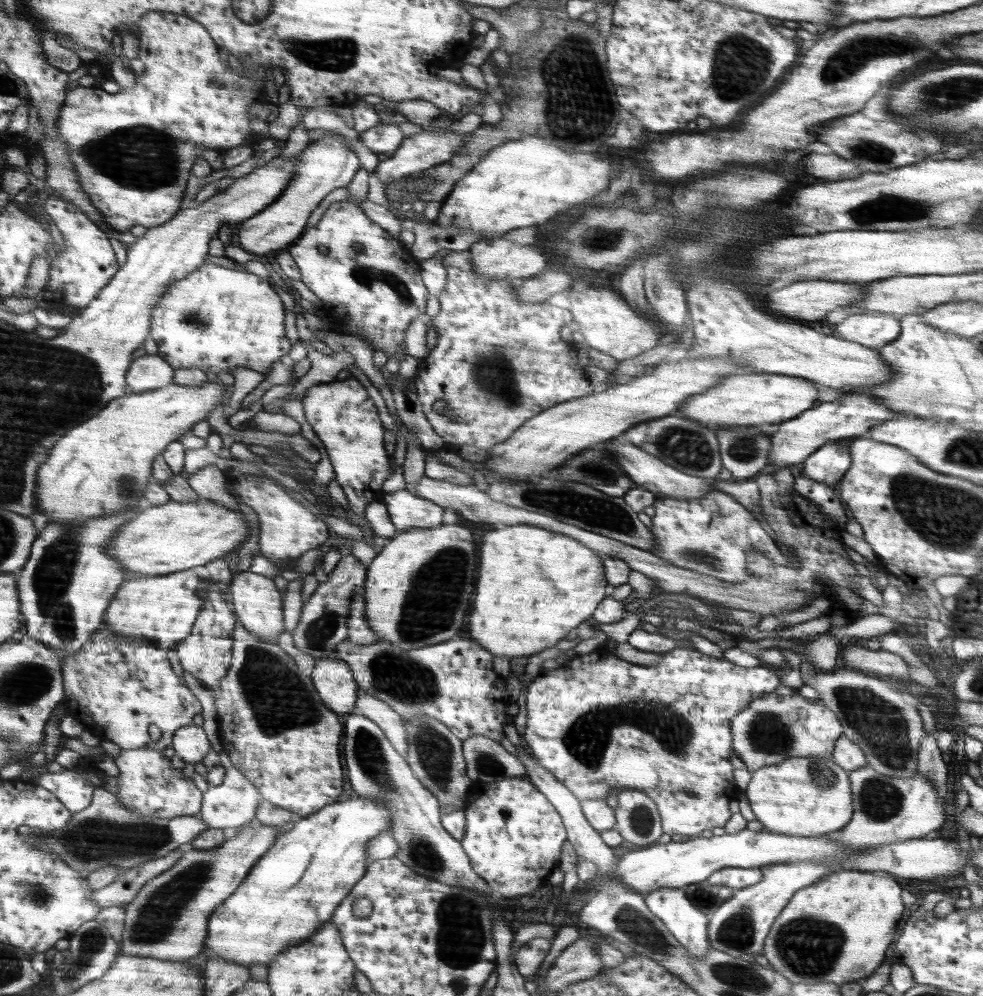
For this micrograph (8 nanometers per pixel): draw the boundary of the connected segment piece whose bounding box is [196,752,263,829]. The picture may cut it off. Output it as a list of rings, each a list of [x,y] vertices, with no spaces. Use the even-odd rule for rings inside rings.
[[[224,752],[220,754],[219,762],[226,765],[228,775],[222,786],[210,786],[205,792],[203,802],[203,811],[196,816],[198,819],[203,819],[208,826],[212,828],[230,828],[241,827],[249,824],[255,819],[255,813],[258,809],[258,803],[262,801],[262,794],[256,790],[256,786],[252,784],[241,772],[234,766],[232,758]]]

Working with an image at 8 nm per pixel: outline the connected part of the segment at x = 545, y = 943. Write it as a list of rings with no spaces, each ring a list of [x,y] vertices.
[[[533,938],[522,945],[514,955],[514,962],[518,973],[526,979],[535,979],[540,965],[549,953],[551,940],[546,938]]]

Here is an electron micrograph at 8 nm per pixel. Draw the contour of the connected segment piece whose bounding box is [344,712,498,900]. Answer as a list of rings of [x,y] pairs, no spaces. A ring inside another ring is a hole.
[[[358,712],[346,717],[344,724],[344,758],[351,793],[368,799],[380,799],[384,802],[384,807],[391,811],[392,821],[388,831],[399,843],[399,851],[395,856],[420,873],[420,876],[476,889],[482,895],[498,900],[495,899],[495,891],[472,868],[471,858],[462,842],[441,826],[442,806],[438,797],[419,780],[408,760],[396,752],[380,727]]]

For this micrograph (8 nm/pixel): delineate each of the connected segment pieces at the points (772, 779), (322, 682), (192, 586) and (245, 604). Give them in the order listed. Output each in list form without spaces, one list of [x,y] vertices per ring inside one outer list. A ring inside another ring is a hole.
[[[794,757],[782,763],[762,767],[751,773],[750,782],[744,792],[756,821],[772,832],[803,837],[824,835],[840,831],[851,823],[852,816],[855,815],[850,773],[836,764],[832,757]]]
[[[326,655],[315,662],[310,676],[324,705],[337,715],[354,710],[358,698],[358,686],[347,661]]]
[[[194,568],[169,575],[130,579],[112,602],[105,624],[128,637],[160,644],[165,651],[176,649],[180,642],[192,635],[200,614],[207,606],[208,584],[210,577],[204,578]]]
[[[240,571],[235,575],[232,585],[232,602],[235,603],[239,623],[248,631],[258,635],[260,639],[268,642],[276,642],[280,634],[284,632],[282,622],[282,596],[276,590],[272,579],[251,571]]]

